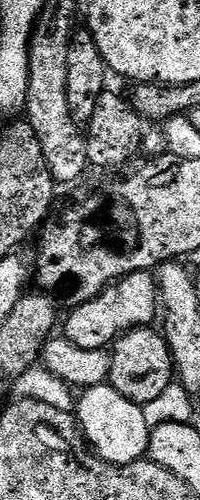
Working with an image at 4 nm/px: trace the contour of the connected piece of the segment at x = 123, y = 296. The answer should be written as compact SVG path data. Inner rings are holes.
M136 272L116 280L104 288L91 302L83 302L72 309L69 317L64 317L64 339L83 350L108 349L113 341L127 332L140 330L154 322L153 315L159 312L159 293L154 277L149 272Z

